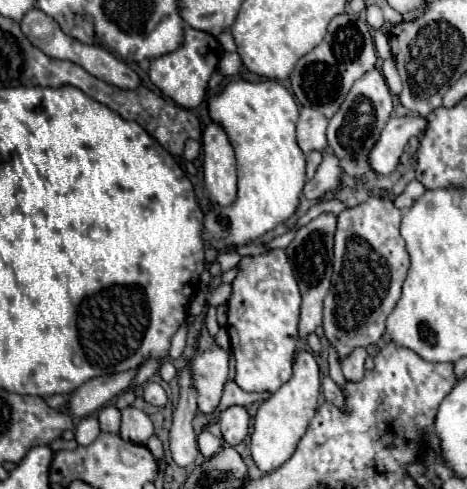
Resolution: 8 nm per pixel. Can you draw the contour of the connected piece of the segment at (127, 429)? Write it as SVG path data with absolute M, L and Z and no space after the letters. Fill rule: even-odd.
M133 406L121 410L121 416L123 416L121 436L135 444L145 444L149 440L149 436L153 434L153 424L151 424L149 416Z

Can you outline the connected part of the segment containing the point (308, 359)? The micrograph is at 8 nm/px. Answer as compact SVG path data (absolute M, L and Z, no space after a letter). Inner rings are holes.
M301 350L295 354L293 362L293 376L287 384L283 384L277 392L273 392L259 408L255 414L253 422L253 434L251 434L251 456L261 468L261 472L273 472L279 468L283 462L291 458L291 454L297 448L299 438L307 430L307 424L311 422L315 410L317 410L317 400L319 400L319 366L309 350Z

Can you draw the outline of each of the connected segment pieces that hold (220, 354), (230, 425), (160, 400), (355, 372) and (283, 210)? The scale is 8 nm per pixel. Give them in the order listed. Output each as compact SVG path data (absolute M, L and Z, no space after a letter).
M213 346L207 352L197 352L191 360L199 410L215 412L221 402L223 386L227 382L227 350Z
M229 406L223 412L219 412L219 422L221 422L221 432L223 440L229 446L239 444L249 430L249 414L243 406Z
M147 382L145 384L143 398L145 398L145 402L149 402L153 406L165 406L167 404L167 394L157 382Z
M357 348L355 352L351 352L351 356L347 356L347 360L343 360L343 364L341 364L343 376L349 382L361 382L363 380L363 374L365 374L363 362L365 362L365 358L367 358L367 350Z
M233 80L221 94L209 98L209 118L225 130L235 152L237 200L219 216L203 218L207 262L213 262L229 246L261 238L297 210L305 184L305 154L296 141L297 116L299 108L293 96L277 80Z

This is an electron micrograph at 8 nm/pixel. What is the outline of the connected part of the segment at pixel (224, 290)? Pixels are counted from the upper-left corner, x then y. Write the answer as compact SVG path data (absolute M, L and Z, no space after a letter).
M221 284L219 288L215 288L207 298L207 303L210 306L219 306L223 302L227 302L231 296L231 284Z

